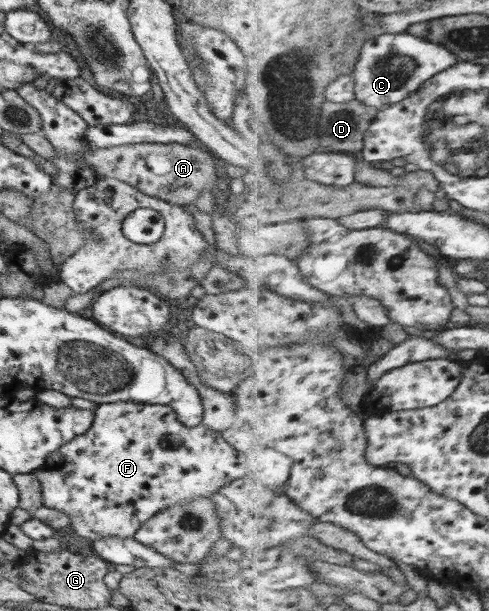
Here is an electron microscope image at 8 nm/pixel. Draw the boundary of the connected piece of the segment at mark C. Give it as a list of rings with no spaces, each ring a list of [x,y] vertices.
[[[386,33],[381,37],[367,39],[361,59],[354,73],[357,82],[357,101],[381,111],[405,101],[419,91],[424,83],[457,65],[461,57],[453,51],[431,41],[423,41],[409,33]]]

